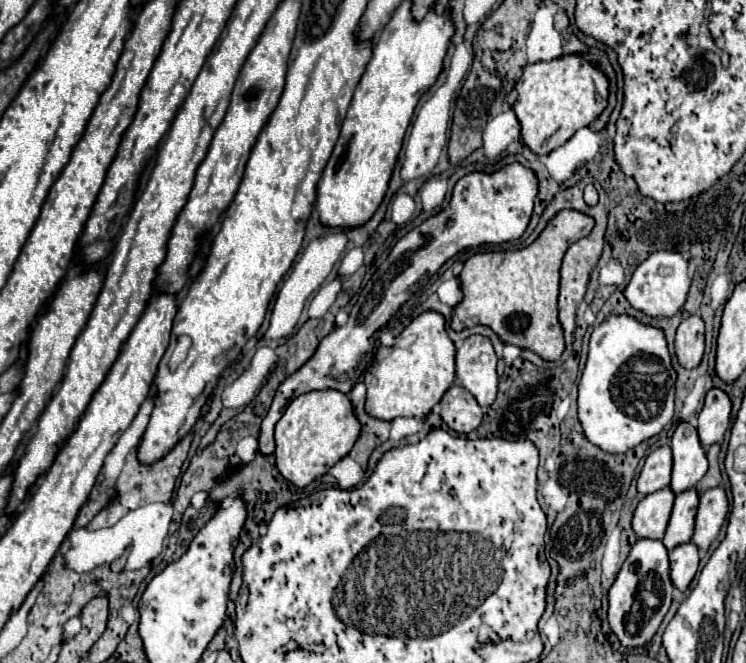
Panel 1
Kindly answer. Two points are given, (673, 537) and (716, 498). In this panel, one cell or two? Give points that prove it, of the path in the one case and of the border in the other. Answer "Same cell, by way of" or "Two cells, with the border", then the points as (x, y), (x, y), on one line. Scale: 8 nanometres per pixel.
Two cells, with the border (690, 542), (691, 537), (693, 537), (694, 533), (695, 519), (697, 516), (700, 494)

